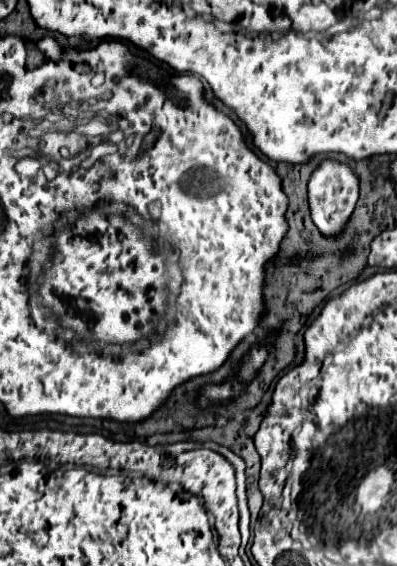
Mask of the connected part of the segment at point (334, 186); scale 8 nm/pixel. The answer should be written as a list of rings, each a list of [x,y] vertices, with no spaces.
[[[323,162],[309,180],[309,206],[311,206],[311,218],[315,226],[325,234],[331,236],[339,230],[343,230],[347,218],[351,216],[355,202],[359,198],[359,180],[353,174],[353,170],[347,164],[339,162]]]

